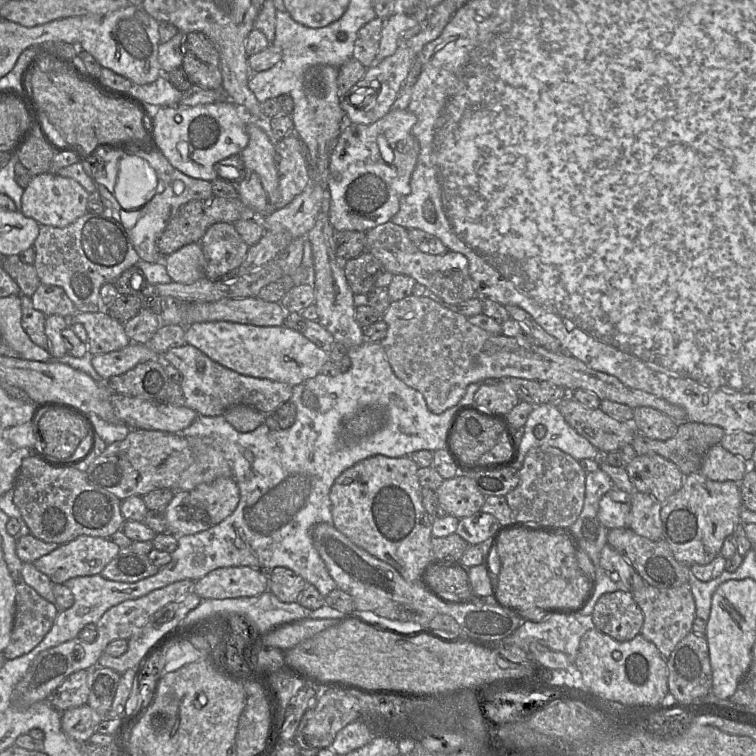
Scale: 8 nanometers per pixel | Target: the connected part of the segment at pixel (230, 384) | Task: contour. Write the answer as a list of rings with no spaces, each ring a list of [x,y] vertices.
[[[188,343],[168,349],[161,359],[180,371],[180,386],[185,397],[185,406],[195,410],[198,415],[220,416],[230,407],[237,405],[250,406],[266,415],[289,401],[292,396],[293,387],[289,384],[241,375],[211,360]]]

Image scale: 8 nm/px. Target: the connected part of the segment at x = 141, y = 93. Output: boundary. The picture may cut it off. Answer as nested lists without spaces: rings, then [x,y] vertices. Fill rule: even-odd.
[[[161,75],[150,84],[133,84],[128,95],[154,109],[167,106],[178,106],[182,92],[167,78]]]

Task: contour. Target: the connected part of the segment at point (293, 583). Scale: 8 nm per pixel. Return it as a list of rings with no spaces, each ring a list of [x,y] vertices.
[[[275,567],[269,571],[269,591],[281,602],[297,602],[307,582],[286,567]]]

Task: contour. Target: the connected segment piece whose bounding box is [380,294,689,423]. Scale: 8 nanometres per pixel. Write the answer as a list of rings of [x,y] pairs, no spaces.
[[[412,294],[401,300],[392,301],[381,318],[387,324],[387,334],[380,341],[380,345],[385,351],[394,374],[406,385],[420,392],[425,398],[428,409],[434,414],[441,414],[455,406],[462,399],[471,383],[486,378],[515,377],[548,381],[570,391],[583,389],[594,393],[600,400],[618,402],[632,409],[652,407],[668,415],[677,423],[689,421],[687,420],[686,411],[680,406],[671,404],[645,391],[628,387],[616,377],[594,370],[568,353],[547,351],[534,340],[517,340],[503,334],[491,334],[470,323],[464,315],[439,304],[431,298],[418,297]]]

